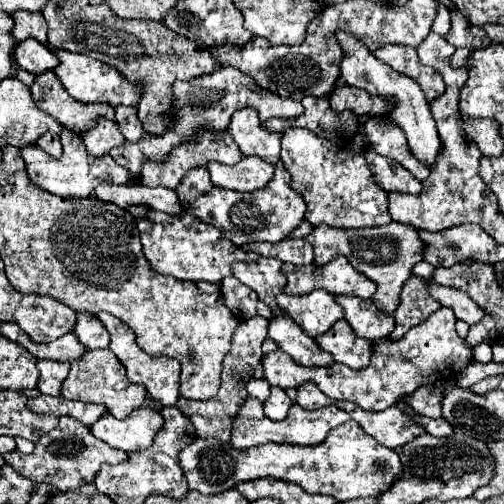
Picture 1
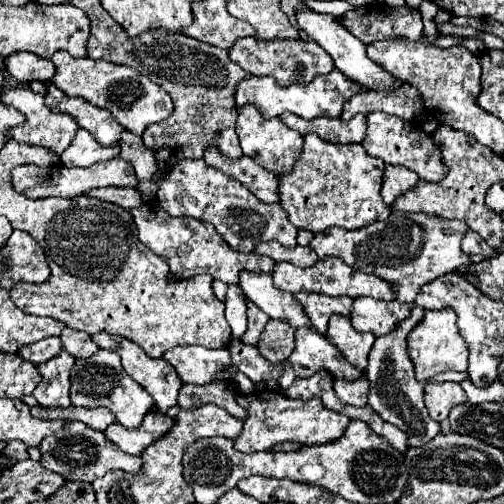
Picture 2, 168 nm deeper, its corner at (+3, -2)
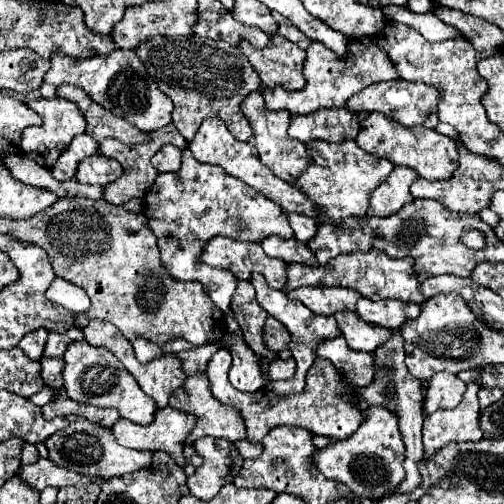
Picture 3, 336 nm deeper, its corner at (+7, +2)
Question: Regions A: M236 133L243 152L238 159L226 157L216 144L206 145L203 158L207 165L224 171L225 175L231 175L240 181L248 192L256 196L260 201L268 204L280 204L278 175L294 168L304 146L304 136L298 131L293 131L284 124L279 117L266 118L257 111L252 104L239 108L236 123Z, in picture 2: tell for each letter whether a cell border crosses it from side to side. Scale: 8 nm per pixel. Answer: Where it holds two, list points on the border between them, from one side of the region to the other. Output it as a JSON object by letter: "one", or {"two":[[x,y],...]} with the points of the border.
{"A":{"two":[[243,154],[248,154],[262,167],[277,175]]}}

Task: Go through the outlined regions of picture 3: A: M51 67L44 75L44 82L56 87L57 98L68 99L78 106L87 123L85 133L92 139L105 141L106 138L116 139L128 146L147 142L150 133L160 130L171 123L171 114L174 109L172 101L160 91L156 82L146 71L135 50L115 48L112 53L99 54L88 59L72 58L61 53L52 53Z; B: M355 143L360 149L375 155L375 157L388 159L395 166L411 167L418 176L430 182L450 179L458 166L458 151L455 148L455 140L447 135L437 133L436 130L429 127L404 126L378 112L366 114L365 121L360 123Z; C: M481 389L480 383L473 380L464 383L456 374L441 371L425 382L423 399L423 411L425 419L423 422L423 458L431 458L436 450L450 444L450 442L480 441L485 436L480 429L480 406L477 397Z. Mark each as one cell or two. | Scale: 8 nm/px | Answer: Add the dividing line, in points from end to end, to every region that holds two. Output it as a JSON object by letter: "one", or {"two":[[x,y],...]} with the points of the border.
{"A":{"two":[[56,88],[65,83],[79,86],[105,109],[149,133]]},"B":"one","C":{"two":[[466,384],[461,400],[456,406],[451,409],[438,409],[425,415]]}}

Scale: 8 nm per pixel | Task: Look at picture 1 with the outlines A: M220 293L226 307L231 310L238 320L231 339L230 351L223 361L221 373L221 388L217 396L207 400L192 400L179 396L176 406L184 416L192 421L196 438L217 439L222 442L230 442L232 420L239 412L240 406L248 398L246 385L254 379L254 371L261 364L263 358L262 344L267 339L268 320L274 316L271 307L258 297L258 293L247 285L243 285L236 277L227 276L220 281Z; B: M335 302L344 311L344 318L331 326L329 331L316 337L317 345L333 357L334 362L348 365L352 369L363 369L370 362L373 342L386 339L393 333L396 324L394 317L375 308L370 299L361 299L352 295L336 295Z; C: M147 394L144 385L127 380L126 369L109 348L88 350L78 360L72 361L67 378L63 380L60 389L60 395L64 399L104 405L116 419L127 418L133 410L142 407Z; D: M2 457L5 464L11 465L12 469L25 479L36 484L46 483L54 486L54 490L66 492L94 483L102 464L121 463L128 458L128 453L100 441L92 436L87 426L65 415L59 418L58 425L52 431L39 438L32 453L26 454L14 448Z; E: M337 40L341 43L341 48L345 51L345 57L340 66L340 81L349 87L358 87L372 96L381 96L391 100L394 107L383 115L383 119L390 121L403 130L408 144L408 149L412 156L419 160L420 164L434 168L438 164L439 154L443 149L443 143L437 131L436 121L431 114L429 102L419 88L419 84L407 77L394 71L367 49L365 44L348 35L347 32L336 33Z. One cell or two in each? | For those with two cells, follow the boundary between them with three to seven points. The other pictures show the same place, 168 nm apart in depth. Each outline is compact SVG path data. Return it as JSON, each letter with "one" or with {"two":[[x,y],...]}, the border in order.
{"A":{"two":[[268,319],[255,315],[238,320]]},"B":{"two":[[344,317],[357,336],[372,342]]},"C":"one","D":"one","E":"one"}

